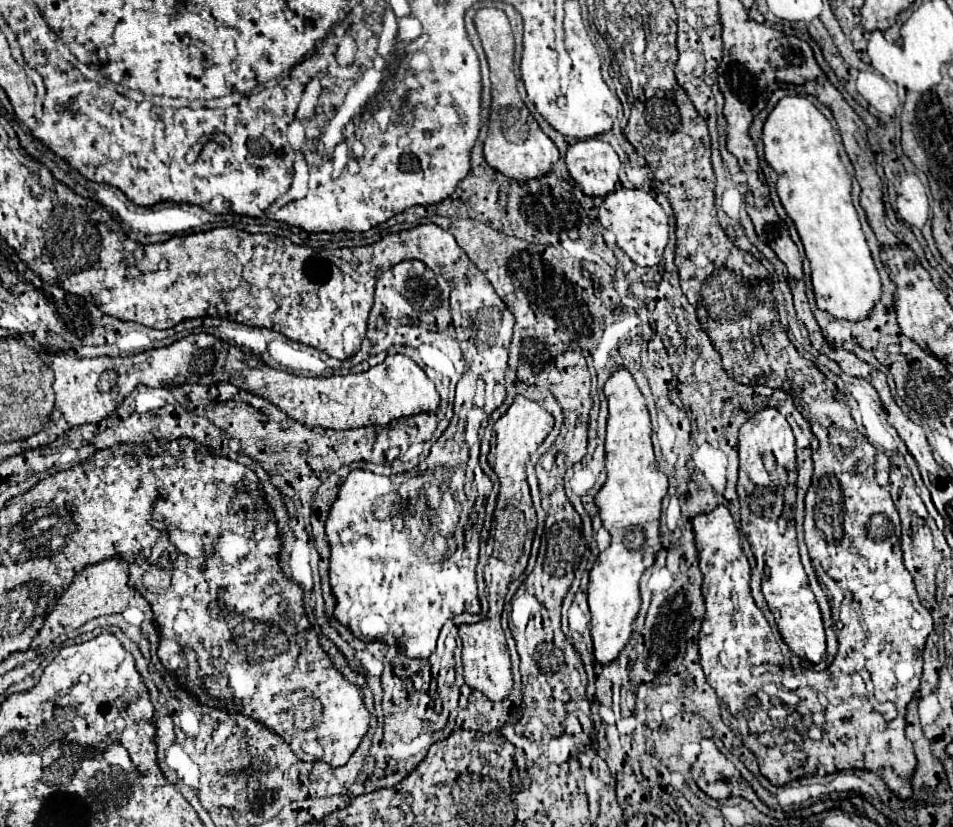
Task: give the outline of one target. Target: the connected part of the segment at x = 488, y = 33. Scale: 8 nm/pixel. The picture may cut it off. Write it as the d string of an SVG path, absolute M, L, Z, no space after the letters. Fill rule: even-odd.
M479 8L475 18L475 28L481 38L483 50L487 54L487 62L491 68L491 116L489 116L489 132L483 144L485 160L491 168L501 172L503 176L527 182L531 178L545 176L551 166L559 160L559 152L555 144L541 132L535 118L529 114L527 106L519 98L517 80L513 74L513 34L509 28L509 20L499 8Z

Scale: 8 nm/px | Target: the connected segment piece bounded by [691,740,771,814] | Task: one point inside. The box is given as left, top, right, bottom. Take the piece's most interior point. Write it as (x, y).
(715, 775)

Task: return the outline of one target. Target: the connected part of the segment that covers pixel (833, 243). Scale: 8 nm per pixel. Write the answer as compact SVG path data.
M785 96L769 112L763 124L761 140L763 140L767 164L779 174L775 186L781 204L789 214L789 218L793 220L799 238L805 246L805 254L811 262L811 280L813 280L813 294L817 300L817 308L829 312L833 318L863 320L873 308L873 304L879 300L881 280L873 264L869 246L865 242L865 234L861 230L857 210L853 208L851 202L851 176L847 174L839 158L829 120L805 96Z

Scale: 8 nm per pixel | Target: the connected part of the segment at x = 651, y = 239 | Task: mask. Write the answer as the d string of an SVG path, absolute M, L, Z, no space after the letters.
M617 190L611 192L601 208L599 208L599 222L603 228L615 234L619 248L639 266L657 266L663 258L663 250L669 238L669 224L663 208L651 198L651 194L641 190Z

